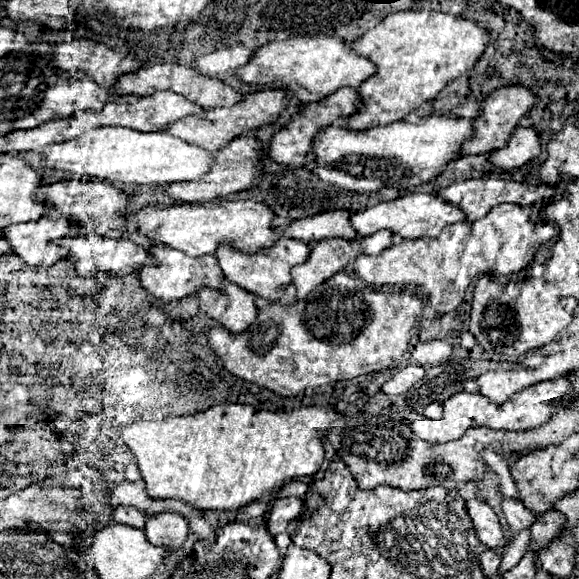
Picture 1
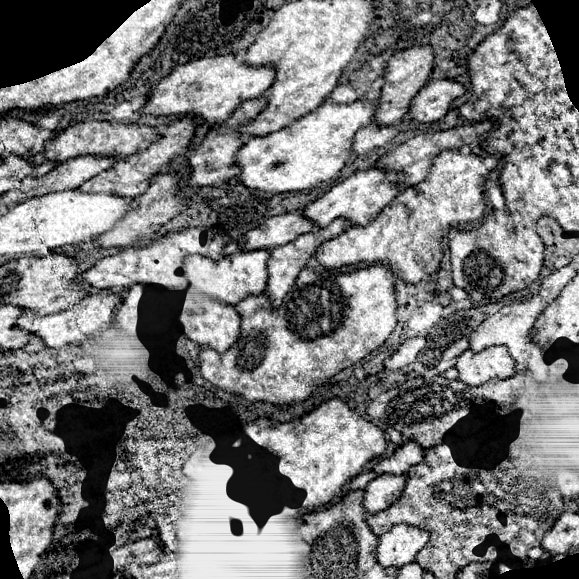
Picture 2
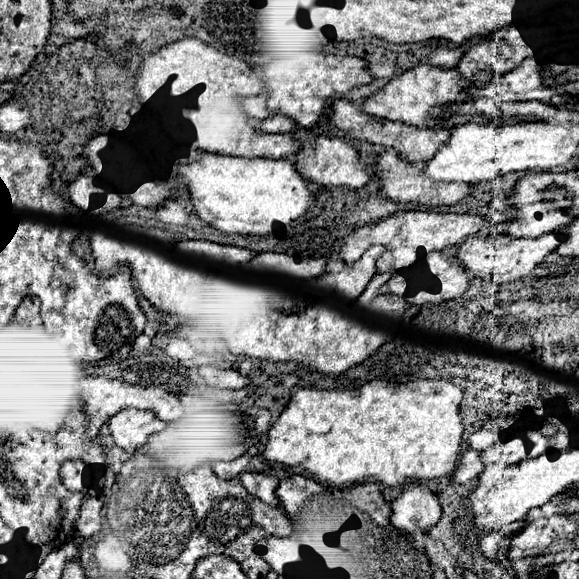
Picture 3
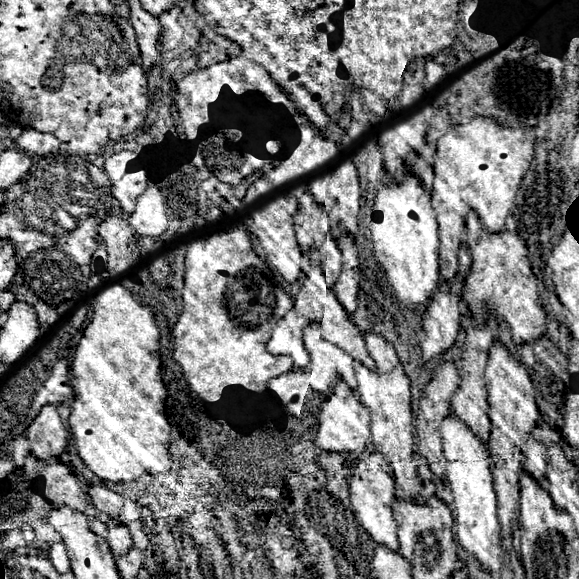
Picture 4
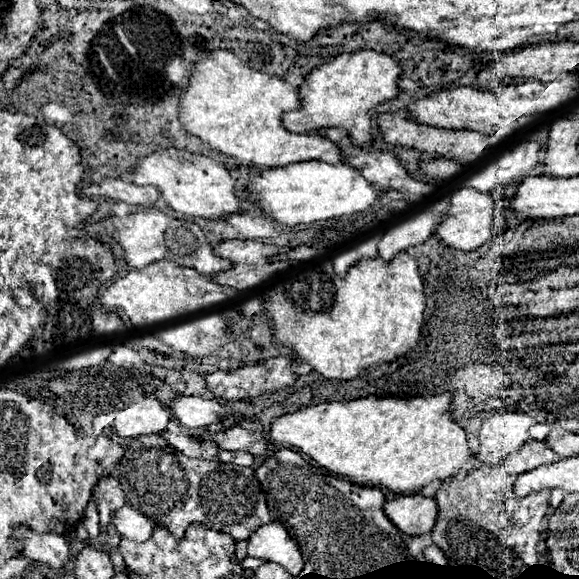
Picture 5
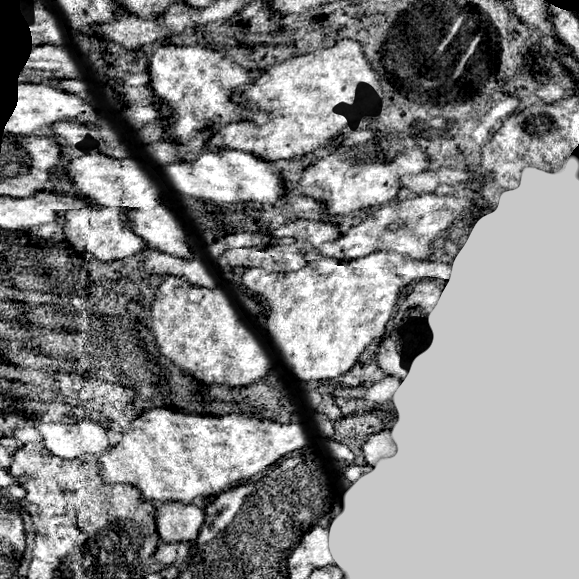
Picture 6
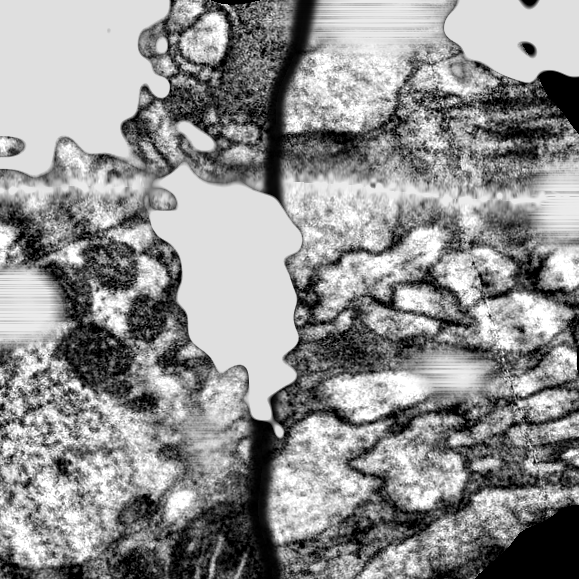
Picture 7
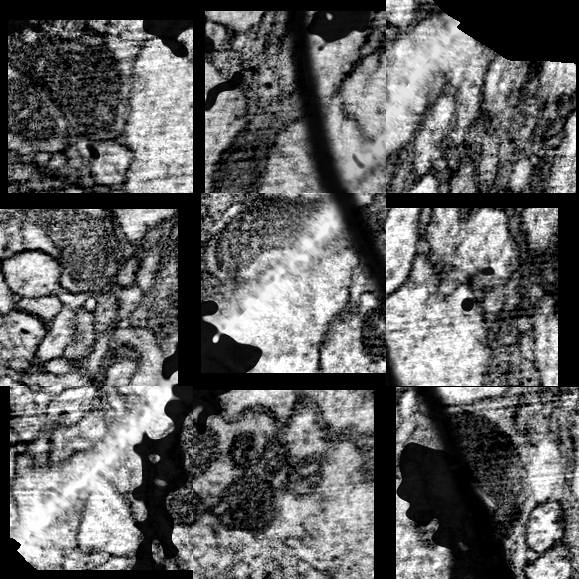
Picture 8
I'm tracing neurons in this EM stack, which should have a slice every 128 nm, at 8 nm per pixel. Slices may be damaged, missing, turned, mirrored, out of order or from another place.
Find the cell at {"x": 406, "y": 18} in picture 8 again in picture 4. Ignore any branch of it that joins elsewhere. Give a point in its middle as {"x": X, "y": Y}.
{"x": 370, "y": 489}

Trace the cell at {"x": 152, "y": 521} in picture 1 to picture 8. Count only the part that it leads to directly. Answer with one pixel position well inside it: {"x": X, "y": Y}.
{"x": 109, "y": 167}

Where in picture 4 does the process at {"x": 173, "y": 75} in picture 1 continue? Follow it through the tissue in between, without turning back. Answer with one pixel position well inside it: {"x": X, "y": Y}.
{"x": 511, "y": 400}

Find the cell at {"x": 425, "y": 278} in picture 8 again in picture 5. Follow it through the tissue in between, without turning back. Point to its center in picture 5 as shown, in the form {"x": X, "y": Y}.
{"x": 229, "y": 106}

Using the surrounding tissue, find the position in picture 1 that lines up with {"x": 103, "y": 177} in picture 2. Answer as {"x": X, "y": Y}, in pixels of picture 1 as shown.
{"x": 159, "y": 125}

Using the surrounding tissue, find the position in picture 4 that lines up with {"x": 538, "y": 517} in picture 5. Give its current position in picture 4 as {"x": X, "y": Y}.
{"x": 57, "y": 558}

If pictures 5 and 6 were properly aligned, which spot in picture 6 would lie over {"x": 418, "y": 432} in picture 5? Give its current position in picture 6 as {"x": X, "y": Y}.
{"x": 164, "y": 440}

